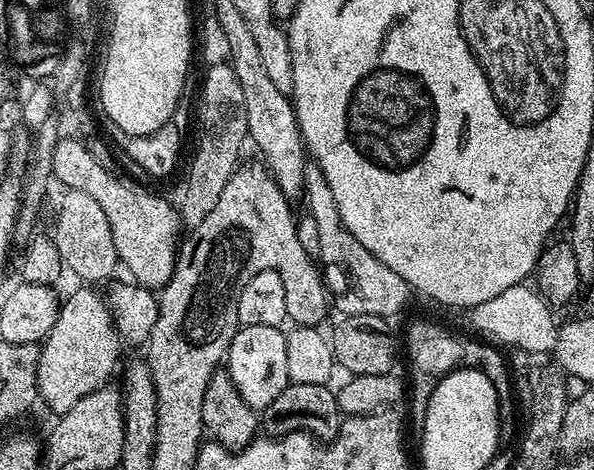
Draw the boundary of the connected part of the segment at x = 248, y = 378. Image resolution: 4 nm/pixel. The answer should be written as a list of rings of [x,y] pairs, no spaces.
[[[245,324],[237,327],[234,338],[228,347],[226,357],[226,371],[238,386],[238,394],[246,398],[251,408],[263,410],[286,390],[290,383],[286,370],[286,342],[287,335],[280,328],[274,326],[250,326]]]

